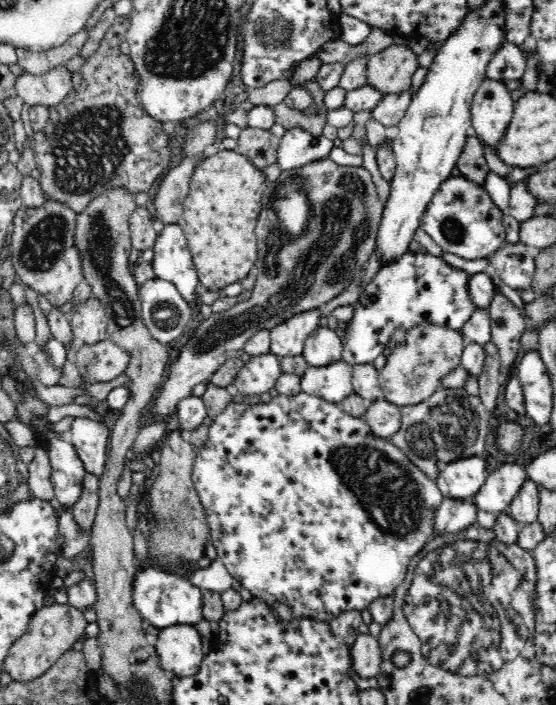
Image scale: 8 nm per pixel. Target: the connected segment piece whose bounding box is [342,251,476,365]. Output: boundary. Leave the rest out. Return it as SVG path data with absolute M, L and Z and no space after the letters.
M408 251L397 259L384 263L371 282L365 286L359 299L353 303L353 317L346 322L342 359L350 365L373 364L378 356L388 352L388 342L398 328L408 330L418 324L433 323L460 331L476 310L468 294L468 279L469 274L466 271L458 269L446 263L442 257L434 256L428 252Z

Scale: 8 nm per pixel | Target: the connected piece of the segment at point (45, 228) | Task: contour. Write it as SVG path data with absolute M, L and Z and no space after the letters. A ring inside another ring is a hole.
M47 199L42 206L28 208L22 205L13 218L12 231L10 232L10 250L13 267L17 278L24 285L43 294L54 307L61 307L69 302L76 290L78 283L84 278L82 274L82 257L76 247L76 211L56 200Z

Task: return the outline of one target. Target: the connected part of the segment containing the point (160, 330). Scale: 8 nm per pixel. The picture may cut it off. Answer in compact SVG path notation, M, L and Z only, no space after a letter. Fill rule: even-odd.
M154 278L139 285L141 319L150 334L165 345L176 340L190 321L197 319L194 309L178 289L167 280Z

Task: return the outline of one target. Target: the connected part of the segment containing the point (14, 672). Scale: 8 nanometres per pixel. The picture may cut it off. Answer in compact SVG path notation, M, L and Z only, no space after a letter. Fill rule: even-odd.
M68 603L44 605L32 617L28 630L12 644L8 656L1 665L10 674L12 680L28 682L42 676L59 658L72 649L85 634L88 621L84 613Z

